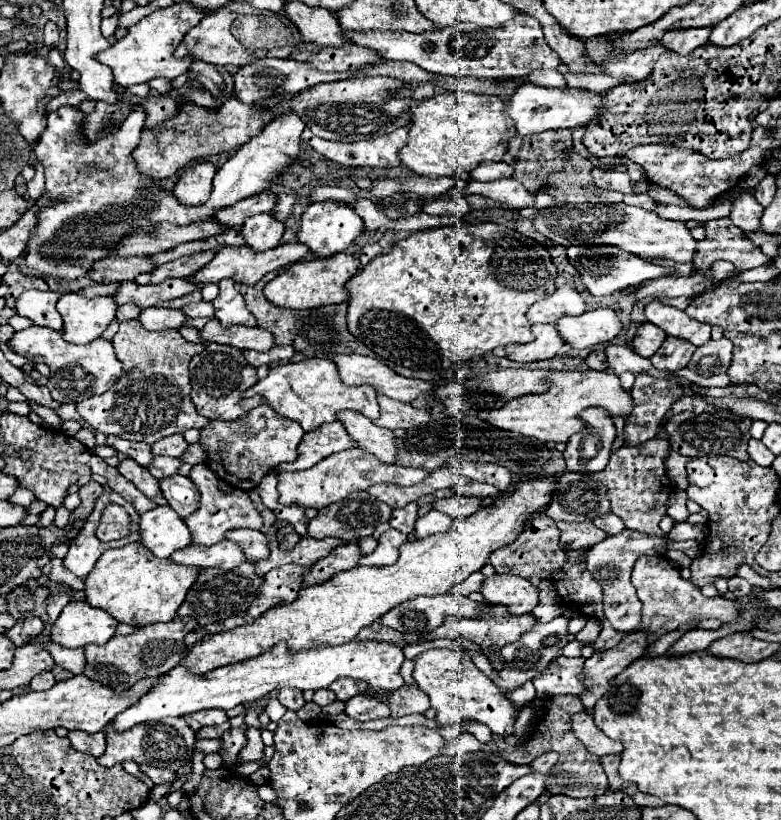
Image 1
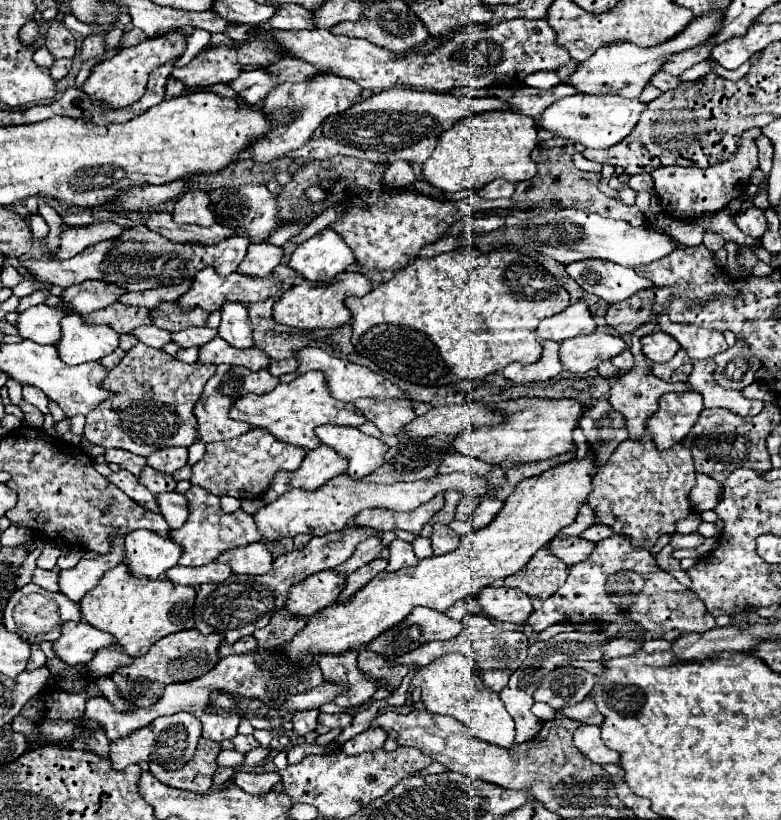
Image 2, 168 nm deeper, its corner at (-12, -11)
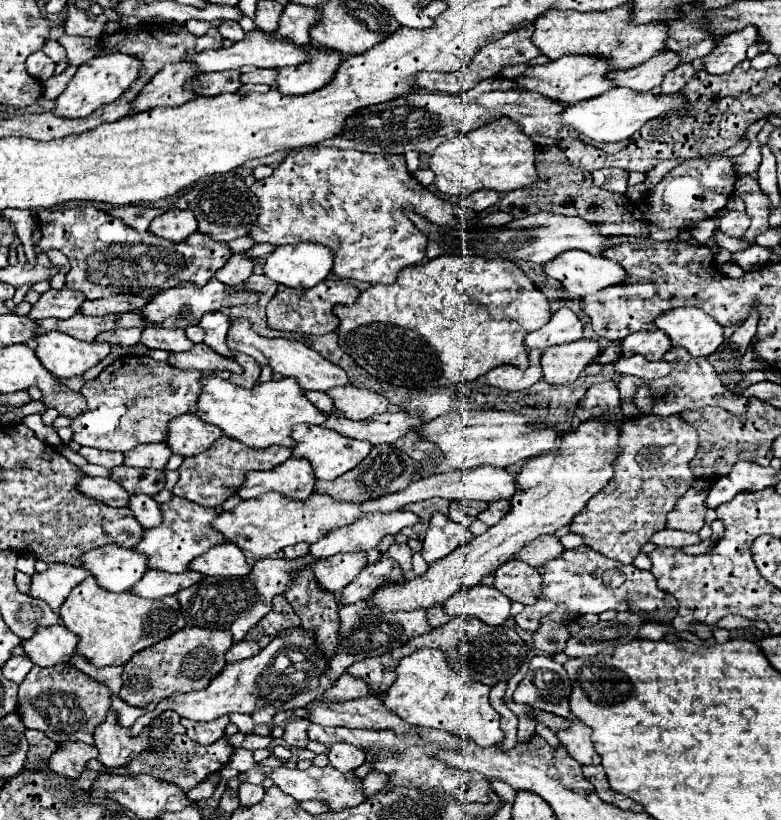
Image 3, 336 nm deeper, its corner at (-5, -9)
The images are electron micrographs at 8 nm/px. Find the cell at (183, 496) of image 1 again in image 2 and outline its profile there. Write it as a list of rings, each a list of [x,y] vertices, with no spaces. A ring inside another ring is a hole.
[[[163,492],[155,496],[159,502],[159,512],[169,524],[169,528],[179,528],[187,520],[187,500],[183,494],[177,492]]]

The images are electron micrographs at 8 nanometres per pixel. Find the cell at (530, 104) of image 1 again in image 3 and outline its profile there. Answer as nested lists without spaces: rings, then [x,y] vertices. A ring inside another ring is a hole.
[[[614,88],[612,92],[604,92],[602,96],[596,96],[592,100],[582,100],[578,104],[572,104],[564,108],[558,118],[572,126],[578,134],[588,136],[594,142],[620,142],[628,140],[644,122],[650,118],[666,118],[670,112],[684,114],[686,104],[682,94],[652,94],[652,92],[634,92],[630,88]]]

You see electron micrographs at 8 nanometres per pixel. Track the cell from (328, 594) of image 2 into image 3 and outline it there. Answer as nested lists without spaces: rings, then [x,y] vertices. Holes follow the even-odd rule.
[[[366,552],[336,554],[326,560],[318,560],[312,566],[312,570],[318,586],[338,598],[344,586],[348,586],[360,574],[360,568],[364,568],[364,564],[366,564]]]

